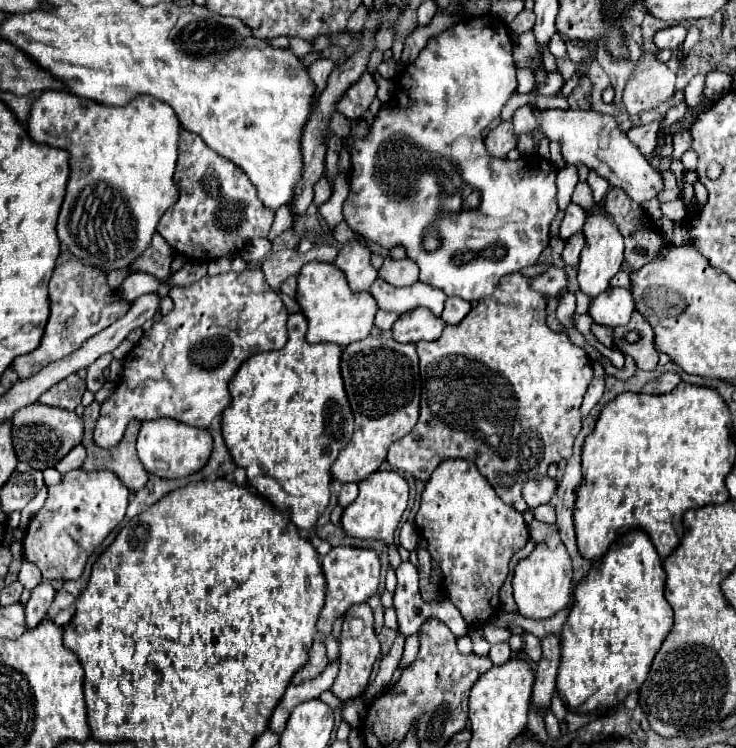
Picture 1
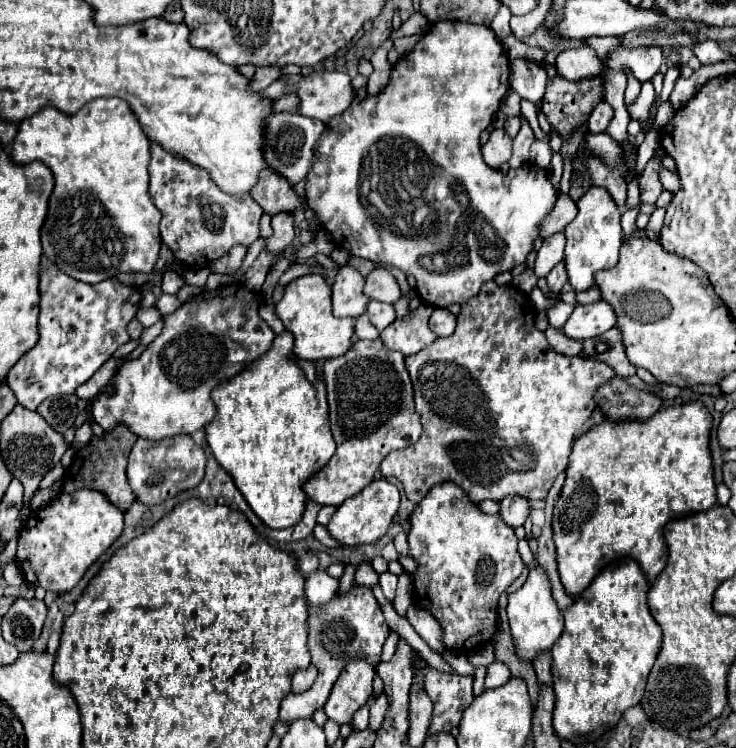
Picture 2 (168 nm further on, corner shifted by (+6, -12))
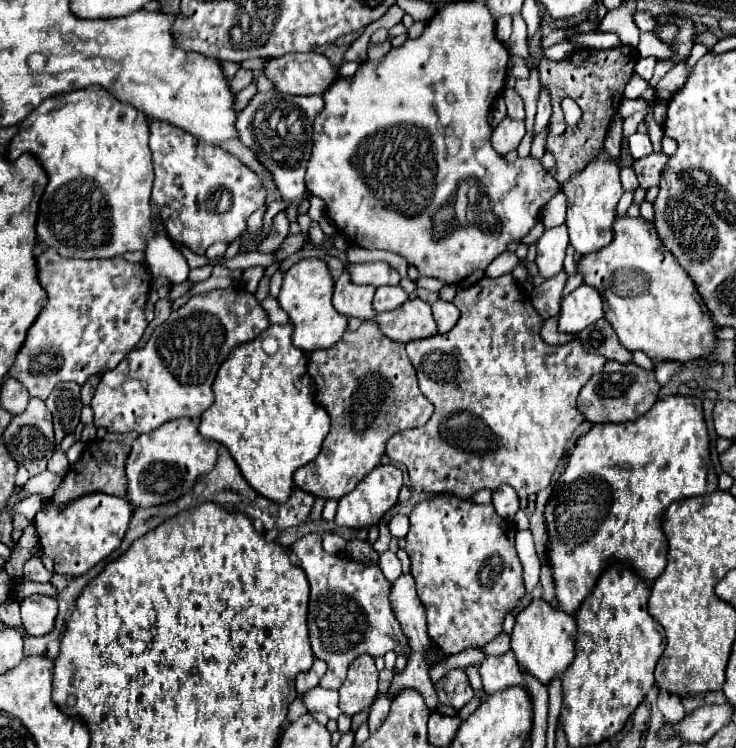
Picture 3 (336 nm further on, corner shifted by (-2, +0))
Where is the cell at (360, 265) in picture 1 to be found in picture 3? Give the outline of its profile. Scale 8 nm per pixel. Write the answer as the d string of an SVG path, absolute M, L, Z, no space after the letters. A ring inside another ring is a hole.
M345 266L341 278L335 282L333 306L337 312L349 318L369 320L371 316L375 316L371 304L373 294L375 294L375 286L357 286L349 276L349 266Z

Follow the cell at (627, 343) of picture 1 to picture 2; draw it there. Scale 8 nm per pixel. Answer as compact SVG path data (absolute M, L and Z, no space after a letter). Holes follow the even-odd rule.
M611 328L605 334L583 340L583 354L587 358L609 364L621 378L629 378L635 374L635 366L625 356L625 348L617 328Z

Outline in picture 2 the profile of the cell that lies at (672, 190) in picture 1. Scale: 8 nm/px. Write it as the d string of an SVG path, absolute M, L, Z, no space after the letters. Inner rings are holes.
M663 154L659 156L659 162L657 160L651 160L647 164L647 168L643 170L643 174L639 176L639 192L641 192L641 202L645 204L655 204L655 200L659 198L659 194L663 192L663 186L659 182L659 174L657 174L657 168L661 166L661 160L663 160Z

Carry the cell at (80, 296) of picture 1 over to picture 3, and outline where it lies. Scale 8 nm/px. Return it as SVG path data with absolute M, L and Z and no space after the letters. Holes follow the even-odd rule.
M53 248L45 250L37 258L37 268L37 278L47 292L47 306L29 328L25 344L17 354L9 376L23 382L31 396L47 400L47 396L59 382L83 384L89 376L115 368L127 356L127 352L133 350L147 328L143 306L147 302L147 290L151 288L153 278L151 274L147 276L145 264L131 264L121 256L115 260L73 260L61 258ZM37 362L43 370L35 370Z

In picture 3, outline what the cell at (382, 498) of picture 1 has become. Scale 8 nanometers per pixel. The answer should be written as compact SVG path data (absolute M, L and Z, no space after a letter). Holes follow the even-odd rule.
M379 464L377 468L371 470L371 474L367 474L357 484L357 488L353 492L349 492L347 496L343 496L339 500L335 524L337 526L347 526L347 528L363 528L363 526L379 524L383 514L389 512L397 504L401 486L403 486L403 472L393 464Z

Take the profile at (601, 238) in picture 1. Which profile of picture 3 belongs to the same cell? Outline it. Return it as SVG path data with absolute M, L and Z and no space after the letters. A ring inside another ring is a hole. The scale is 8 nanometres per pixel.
M607 152L595 158L587 168L567 180L561 190L567 194L569 208L567 208L567 228L571 236L571 246L575 248L577 256L587 256L597 252L599 248L611 244L613 240L613 222L617 218L617 202L623 196L623 186L619 180L619 164L611 162Z

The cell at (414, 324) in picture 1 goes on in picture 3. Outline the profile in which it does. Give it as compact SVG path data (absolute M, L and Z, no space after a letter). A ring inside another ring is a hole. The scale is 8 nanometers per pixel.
M411 298L399 308L379 314L375 320L381 332L397 342L413 342L439 334L431 306L419 298Z

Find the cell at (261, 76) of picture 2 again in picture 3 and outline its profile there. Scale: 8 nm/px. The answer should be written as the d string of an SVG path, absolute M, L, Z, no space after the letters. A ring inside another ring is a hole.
M241 68L233 78L231 78L231 90L233 92L241 92L243 88L247 88L253 82L253 72Z

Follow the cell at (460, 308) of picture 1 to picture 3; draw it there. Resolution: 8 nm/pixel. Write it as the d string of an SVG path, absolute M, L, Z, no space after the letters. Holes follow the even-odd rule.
M437 300L433 306L433 316L435 322L439 326L439 332L447 332L455 326L455 322L459 320L459 310L453 302L445 302L445 300Z

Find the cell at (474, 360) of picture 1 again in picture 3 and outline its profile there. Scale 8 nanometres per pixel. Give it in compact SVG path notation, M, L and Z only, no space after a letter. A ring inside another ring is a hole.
M503 274L499 278L483 276L475 286L459 290L457 296L455 296L455 300L453 300L453 304L461 310L461 318L459 318L459 322L449 332L431 336L427 340L415 340L411 344L407 344L407 356L409 356L409 360L415 366L419 388L427 396L427 400L435 406L435 412L433 412L431 420L425 426L413 428L413 430L405 430L405 432L397 432L395 436L391 436L389 442L387 442L387 452L385 454L387 454L389 460L401 462L401 464L407 466L407 472L409 472L409 478L411 478L411 488L417 490L417 492L425 492L425 494L449 492L449 494L455 494L459 498L471 498L481 488L495 490L501 484L509 484L509 486L513 486L517 490L517 494L521 498L529 496L531 492L537 494L537 492L541 492L543 488L547 488L551 484L555 468L565 458L567 440L571 438L573 430L583 422L583 414L577 408L577 396L579 396L583 384L587 384L587 380L595 372L603 370L603 364L607 364L607 358L583 350L579 338L573 338L569 344L563 344L563 346L551 346L551 344L547 344L541 338L541 334L539 334L541 326L543 326L543 320L539 320L539 316L535 316L535 308L531 308L529 294L523 290L523 286L511 274Z

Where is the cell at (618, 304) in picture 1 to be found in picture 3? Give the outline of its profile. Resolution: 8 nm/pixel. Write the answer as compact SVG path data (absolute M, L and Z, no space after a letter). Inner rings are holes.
M581 286L569 296L563 296L559 312L559 330L567 334L579 334L583 328L603 318L603 298L595 288Z

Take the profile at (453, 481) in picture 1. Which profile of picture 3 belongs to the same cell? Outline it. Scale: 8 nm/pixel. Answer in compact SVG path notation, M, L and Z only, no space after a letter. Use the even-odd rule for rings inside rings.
M433 496L433 498L427 498L425 502L419 502L411 514L411 528L409 528L409 534L407 534L407 554L411 556L411 574L417 582L417 594L419 594L419 600L423 602L425 610L427 610L427 630L429 630L429 636L437 642L437 646L447 652L447 654L457 654L465 648L475 648L475 646L485 646L487 642L491 642L497 634L501 634L503 630L503 618L507 614L507 610L511 610L515 606L515 602L525 594L525 588L523 588L523 578L521 578L521 562L519 562L519 556L517 556L517 550L515 550L515 526L511 526L507 520L503 520L493 504L475 504L471 500L459 500L459 496Z

